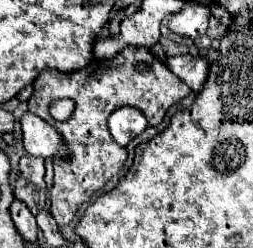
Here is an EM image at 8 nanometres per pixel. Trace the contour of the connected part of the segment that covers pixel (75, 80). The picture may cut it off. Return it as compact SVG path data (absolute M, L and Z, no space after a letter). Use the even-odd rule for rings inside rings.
M127 47L121 53L117 53L111 61L99 61L93 59L87 67L73 71L73 73L61 73L55 69L45 69L35 79L35 91L31 95L29 111L45 119L49 125L53 125L57 131L63 133L63 139L71 147L73 155L69 161L55 161L55 181L51 187L51 215L57 221L59 227L73 221L77 209L91 199L95 191L99 191L111 177L115 177L127 159L127 151L123 151L121 145L111 141L111 133L107 129L107 117L111 111L131 105L137 107L145 115L150 126L157 126L167 109L173 103L179 103L183 97L191 93L191 89L175 77L167 69L165 63L161 63L157 57L149 53L149 49L143 47ZM139 63L147 63L147 71L139 71ZM55 99L73 99L77 103L77 109L71 119L67 121L55 121L49 115L49 103Z

